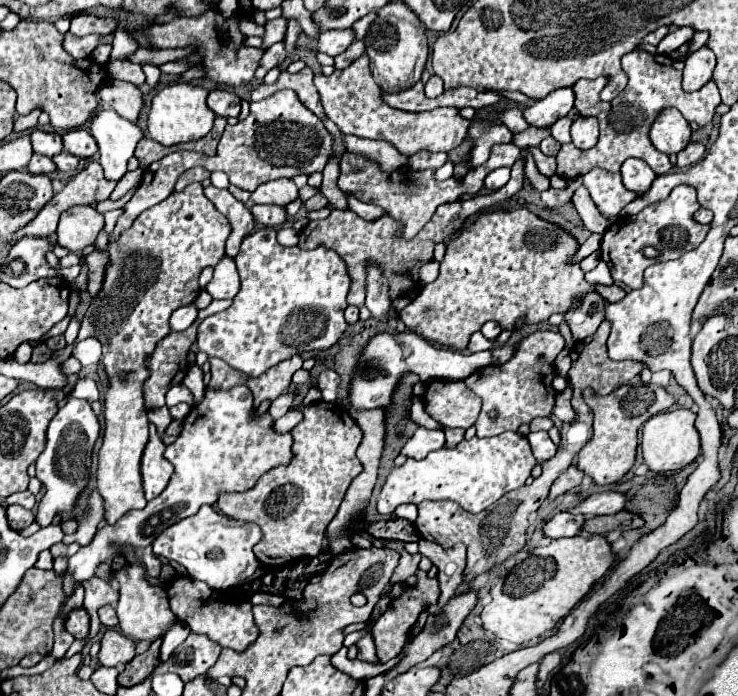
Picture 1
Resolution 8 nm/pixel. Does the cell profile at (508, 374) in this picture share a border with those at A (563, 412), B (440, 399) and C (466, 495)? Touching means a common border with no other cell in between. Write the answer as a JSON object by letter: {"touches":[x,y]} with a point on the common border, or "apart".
{"A":{"touches":[554,402]},"B":{"touches":[476,395]},"C":{"touches":[496,434]}}

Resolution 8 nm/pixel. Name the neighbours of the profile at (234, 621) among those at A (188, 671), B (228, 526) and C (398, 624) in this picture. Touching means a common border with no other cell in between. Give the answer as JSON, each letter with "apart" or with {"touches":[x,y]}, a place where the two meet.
{"A":{"touches":[208,637]},"B":{"touches":[199,581]},"C":"apart"}

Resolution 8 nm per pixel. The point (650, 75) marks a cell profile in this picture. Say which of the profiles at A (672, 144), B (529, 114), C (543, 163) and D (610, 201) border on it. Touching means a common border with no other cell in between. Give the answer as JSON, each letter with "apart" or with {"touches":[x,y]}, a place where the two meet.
{"A":{"touches":[655,119]},"B":{"touches":[574,97]},"C":{"touches":[556,163]},"D":{"touches":[601,168]}}

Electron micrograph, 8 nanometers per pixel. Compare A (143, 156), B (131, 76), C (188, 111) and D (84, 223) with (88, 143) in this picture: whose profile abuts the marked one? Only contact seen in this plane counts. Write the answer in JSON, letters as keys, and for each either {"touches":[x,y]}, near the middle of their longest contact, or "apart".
{"A":"apart","B":"apart","C":"apart","D":"apart"}

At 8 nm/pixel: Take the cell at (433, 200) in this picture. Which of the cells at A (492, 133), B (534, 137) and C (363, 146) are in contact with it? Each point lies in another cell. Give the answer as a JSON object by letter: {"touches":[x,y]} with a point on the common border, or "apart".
{"A":{"touches":[490,152]},"B":{"touches":[516,144]},"C":{"touches":[374,160]}}

